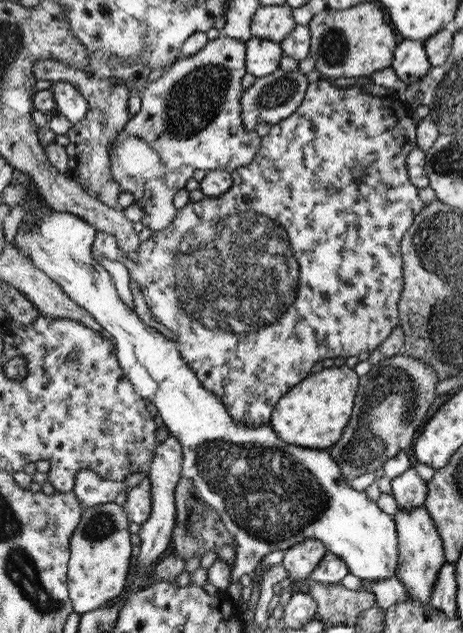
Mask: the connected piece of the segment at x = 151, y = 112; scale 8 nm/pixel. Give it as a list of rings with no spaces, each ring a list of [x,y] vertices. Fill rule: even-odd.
[[[219,36],[208,41],[196,54],[181,56],[167,73],[163,73],[154,82],[148,82],[142,91],[141,110],[129,120],[121,138],[141,138],[151,146],[157,158],[137,158],[135,162],[131,162],[131,166],[135,166],[137,170],[129,168],[129,174],[115,173],[115,180],[122,186],[123,193],[129,192],[135,196],[134,202],[145,212],[142,223],[153,233],[164,230],[176,218],[178,208],[175,208],[174,196],[194,178],[195,170],[232,172],[254,162],[262,140],[255,130],[247,131],[243,125],[241,78],[244,76],[245,44],[234,37]]]

